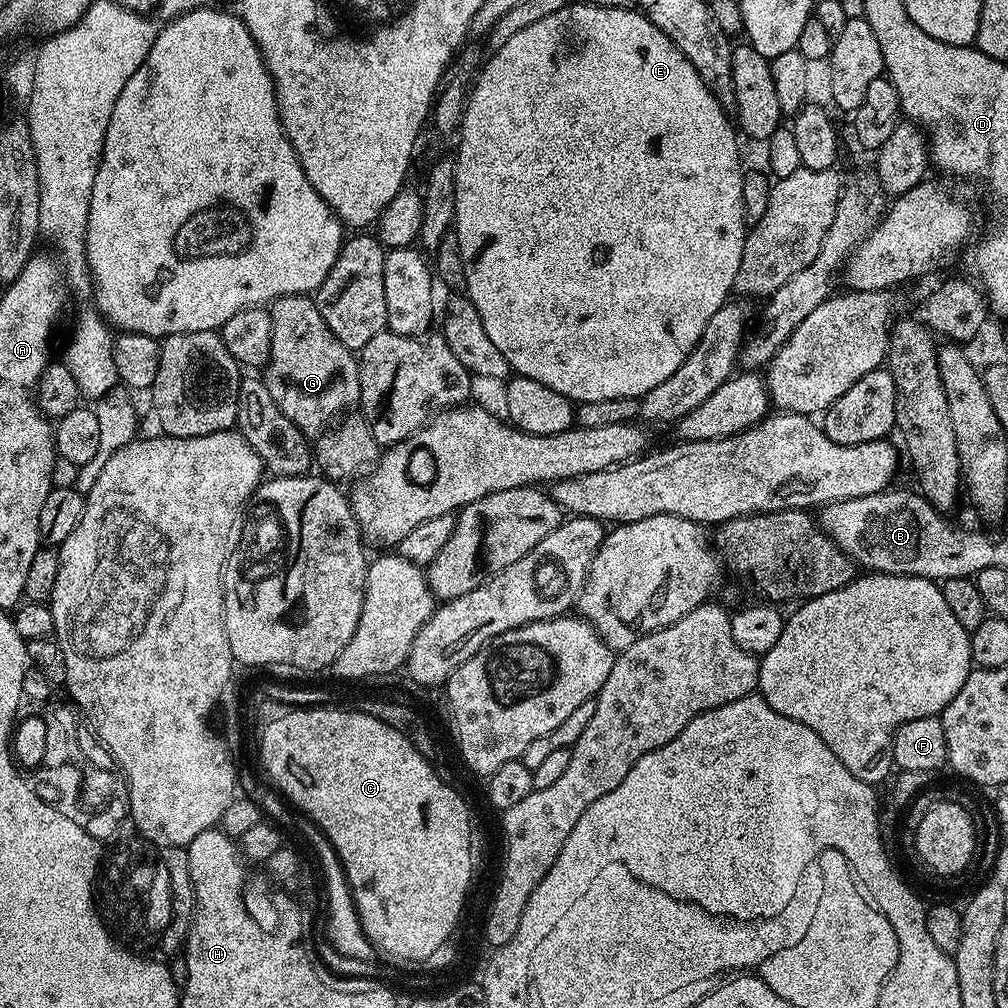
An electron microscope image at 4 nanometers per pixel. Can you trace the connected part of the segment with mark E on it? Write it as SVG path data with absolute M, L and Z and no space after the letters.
M586 2L569 3L567 8L558 10L558 14L550 14L542 18L542 22L534 22L534 26L526 26L526 30L518 30L506 41L495 49L492 57L487 57L486 63L479 69L474 83L468 93L468 103L464 105L464 116L460 119L458 137L460 145L454 155L454 167L456 169L456 193L454 194L454 235L456 244L460 247L466 282L464 288L468 301L478 310L478 318L482 318L482 326L486 326L486 334L498 350L506 357L509 369L517 376L534 378L534 382L542 382L542 386L550 386L550 390L558 390L568 400L579 403L598 402L602 399L620 399L641 397L646 395L654 386L659 386L686 362L686 358L694 350L698 338L702 338L702 330L714 318L714 314L723 304L727 304L733 295L736 279L738 278L738 266L742 262L742 250L744 249L744 237L746 225L744 223L744 207L742 206L742 182L744 181L745 169L740 168L740 144L736 141L737 129L728 121L729 113L717 102L709 88L708 83L701 78L698 70L674 46L654 22L644 17L643 12L632 8L603 8L602 6L590 6Z

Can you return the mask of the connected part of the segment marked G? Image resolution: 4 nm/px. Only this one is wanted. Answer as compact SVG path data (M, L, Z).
M311 295L283 296L281 300L272 301L270 311L272 341L270 342L270 358L262 372L264 385L266 390L270 390L270 398L278 402L278 410L282 410L282 414L286 414L286 418L290 418L294 426L298 426L300 431L309 438L319 437L341 413L355 409L359 405L360 366L357 357L353 349L347 348L345 344L338 342L338 338L334 338L330 326L326 326L315 299Z

